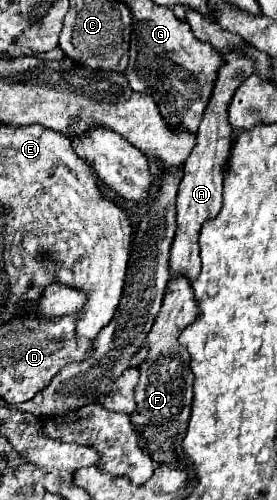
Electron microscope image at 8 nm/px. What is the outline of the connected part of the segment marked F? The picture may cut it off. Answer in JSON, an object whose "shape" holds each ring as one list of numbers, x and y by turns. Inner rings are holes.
{"shape":[[174,278,168,284,160,314,148,334,148,356,138,366,140,380,136,384,136,410,130,414,130,422,140,428,140,438,146,442,142,448,152,454,164,446,172,436,182,436,186,422,190,418,192,404,192,372,190,358,184,346,178,344,178,334,184,330,198,314,198,306,192,294,192,286,186,278]]}

